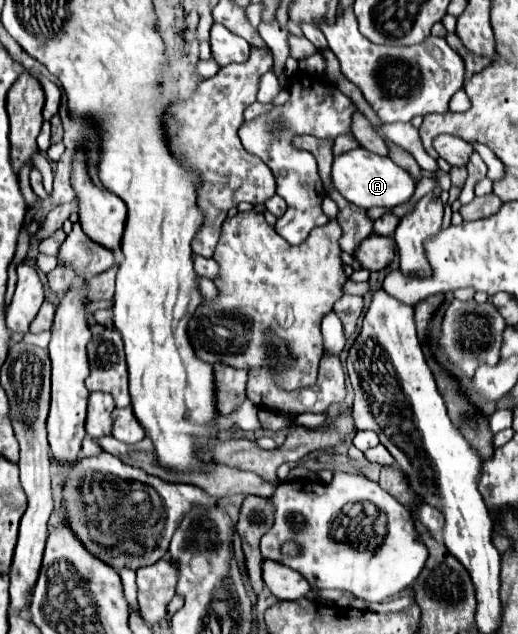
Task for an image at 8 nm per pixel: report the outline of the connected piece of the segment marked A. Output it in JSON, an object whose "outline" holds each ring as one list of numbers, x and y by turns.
{"outline":[[357,147,353,151,347,151,347,153,341,153,339,157,335,157,333,167,331,167,331,185,349,203,353,203,361,209,371,209,371,207,393,209,395,205,407,203,415,191,415,181,411,179,411,175,405,169,395,165,389,157,371,153,365,147]]}

